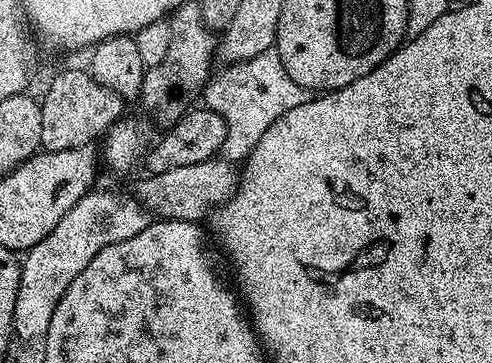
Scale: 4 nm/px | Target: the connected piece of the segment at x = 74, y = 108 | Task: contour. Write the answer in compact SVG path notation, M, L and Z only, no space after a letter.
M86 68L67 69L59 73L47 85L41 96L41 146L46 151L69 151L73 147L81 147L98 142L107 130L124 116L125 101L111 90L107 90L91 77Z

